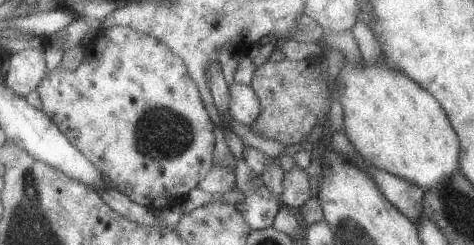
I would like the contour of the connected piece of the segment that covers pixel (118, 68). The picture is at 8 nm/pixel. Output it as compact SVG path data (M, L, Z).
M116 26L104 30L102 35L86 47L86 56L78 69L70 71L60 65L46 77L38 91L44 101L44 110L53 116L62 131L65 131L66 135L69 135L69 138L107 175L112 186L153 211L180 203L215 168L214 153L216 153L216 126L218 125L206 105L201 87L190 73L189 64L156 36L141 32L135 27Z

